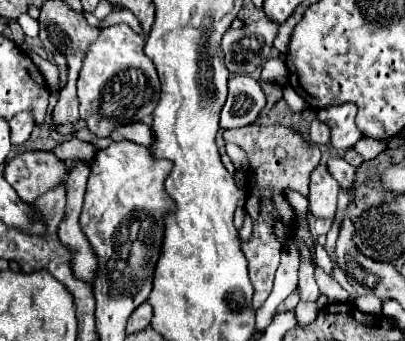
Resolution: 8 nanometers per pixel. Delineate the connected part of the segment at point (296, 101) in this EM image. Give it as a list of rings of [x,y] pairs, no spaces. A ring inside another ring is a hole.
[[[291,86],[284,88],[283,98],[293,112],[302,112],[307,108],[307,103]]]

